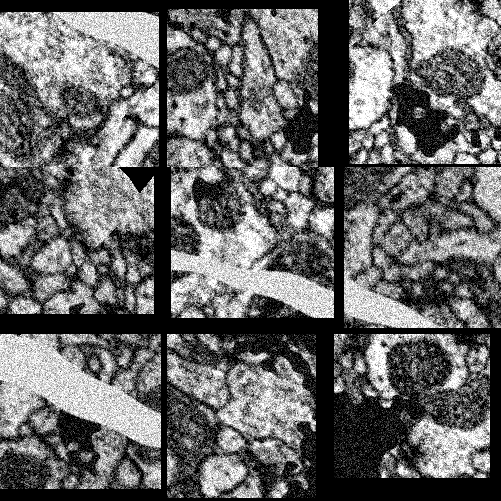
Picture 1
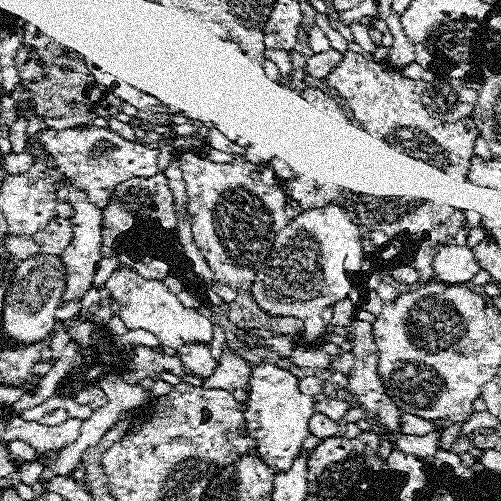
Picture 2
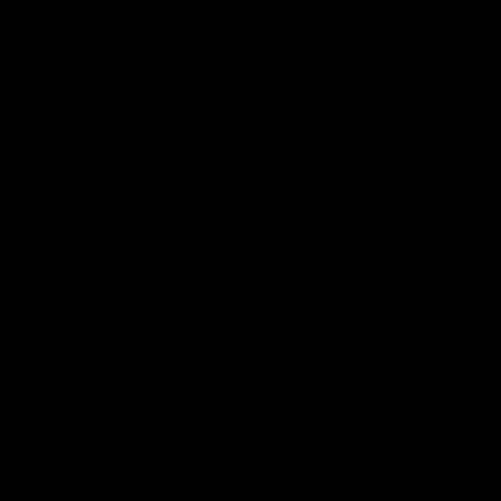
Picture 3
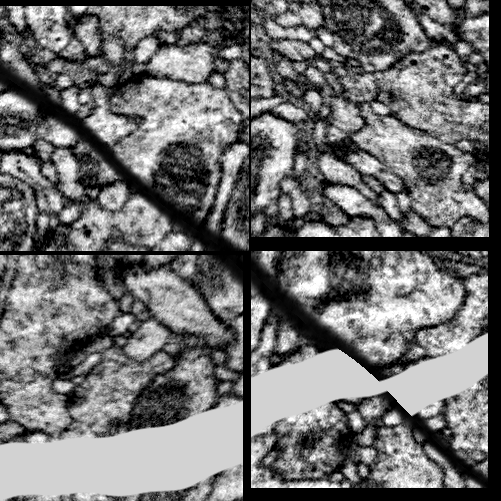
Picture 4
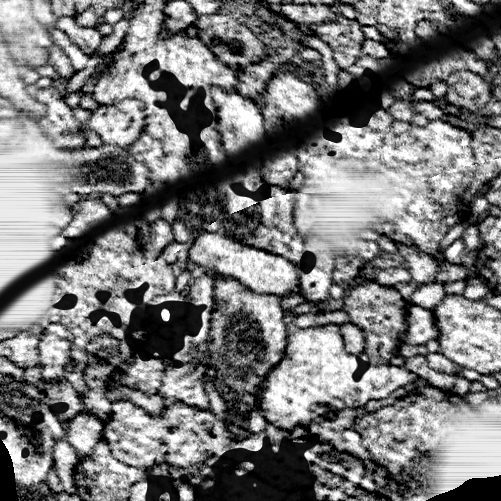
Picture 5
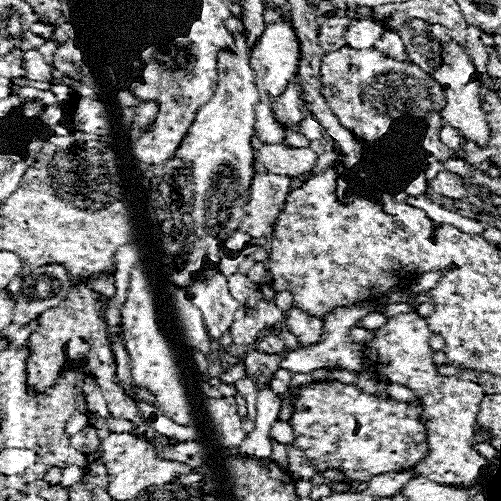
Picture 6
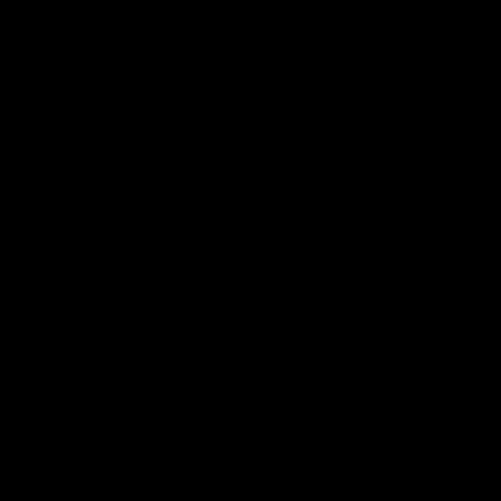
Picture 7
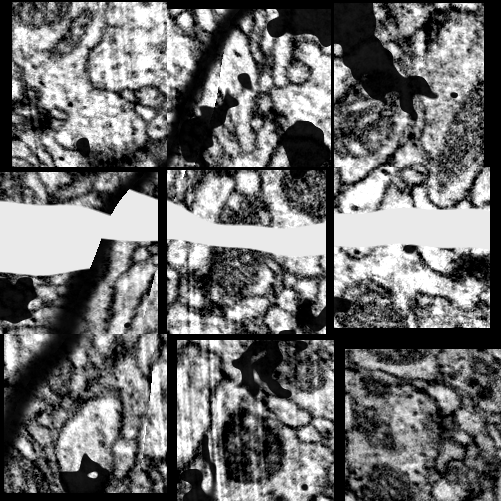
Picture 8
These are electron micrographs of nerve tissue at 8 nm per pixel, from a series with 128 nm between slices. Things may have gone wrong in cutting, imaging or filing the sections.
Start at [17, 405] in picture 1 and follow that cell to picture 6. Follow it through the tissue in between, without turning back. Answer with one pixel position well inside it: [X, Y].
[177, 230]

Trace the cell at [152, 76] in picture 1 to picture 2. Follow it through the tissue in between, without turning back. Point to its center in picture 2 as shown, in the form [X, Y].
[234, 371]

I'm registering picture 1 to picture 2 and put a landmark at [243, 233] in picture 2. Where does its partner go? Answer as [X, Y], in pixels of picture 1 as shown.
[420, 366]

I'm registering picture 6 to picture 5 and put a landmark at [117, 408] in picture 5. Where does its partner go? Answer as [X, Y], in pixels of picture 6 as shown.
[37, 347]

